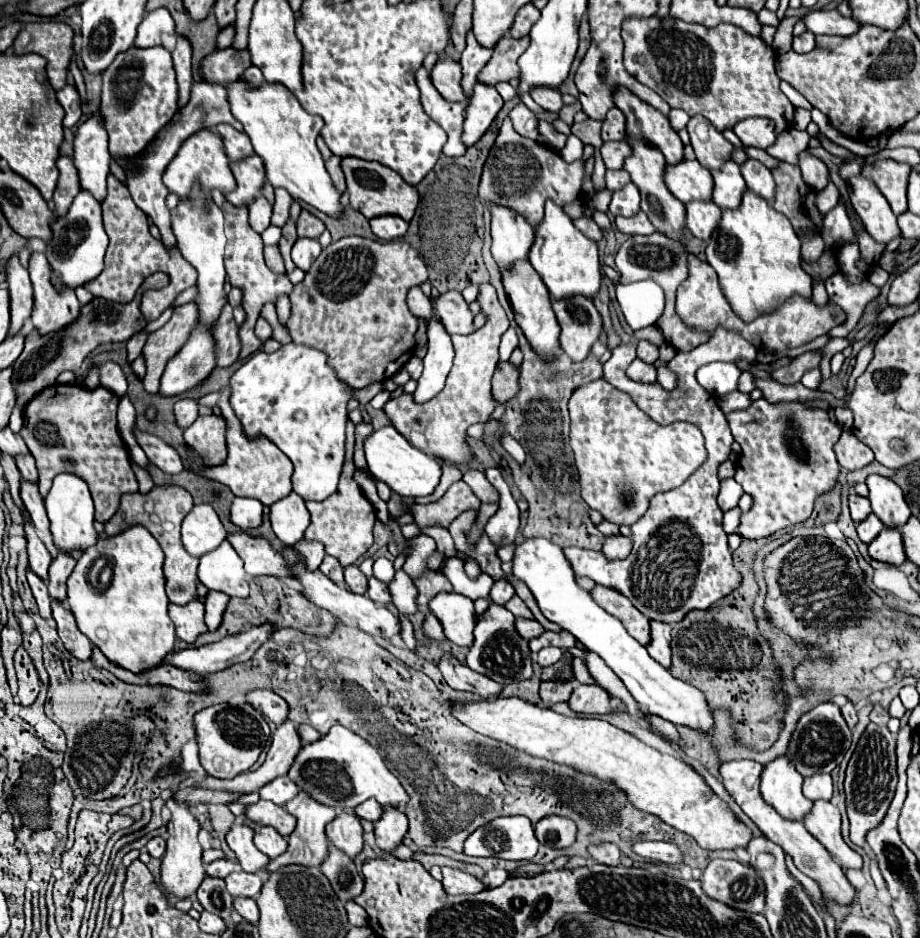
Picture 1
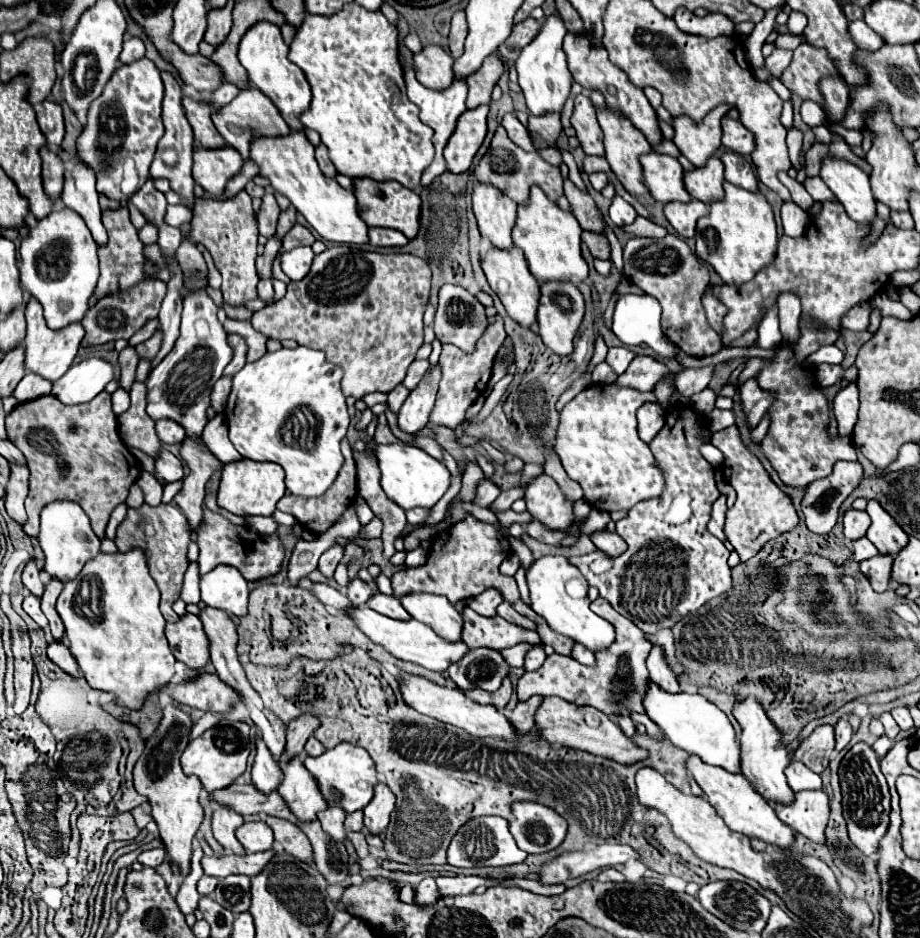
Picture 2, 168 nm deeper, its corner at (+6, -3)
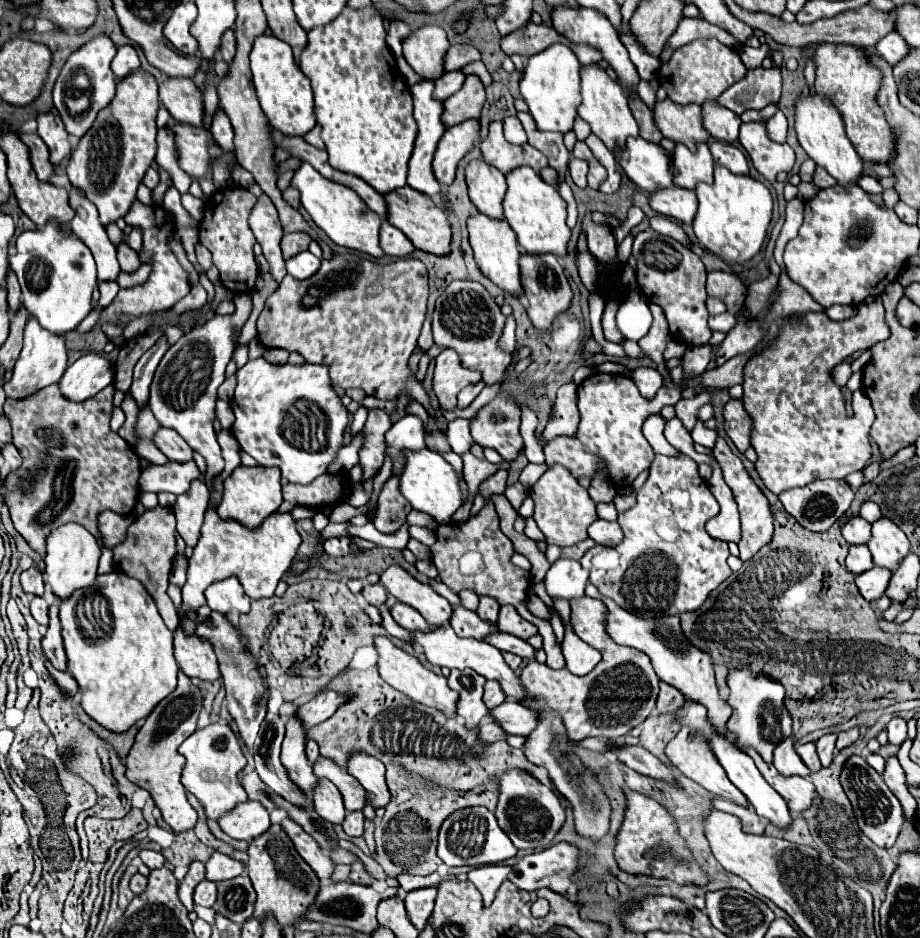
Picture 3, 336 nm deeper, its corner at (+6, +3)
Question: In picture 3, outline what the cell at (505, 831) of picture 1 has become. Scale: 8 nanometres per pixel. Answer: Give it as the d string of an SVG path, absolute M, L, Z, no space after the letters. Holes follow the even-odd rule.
M481 806L455 810L453 814L449 814L443 820L443 824L439 828L437 856L447 866L471 866L471 868L483 866L483 864L497 864L497 862L505 862L505 860L513 858L517 854L517 848L513 846L509 836L505 836L505 832L501 832L501 828L495 822L497 820L495 820L493 812L489 812L487 808L481 808Z

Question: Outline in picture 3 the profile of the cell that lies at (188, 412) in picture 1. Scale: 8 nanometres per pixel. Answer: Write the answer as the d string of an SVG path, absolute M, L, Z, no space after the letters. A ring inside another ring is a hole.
M159 428L153 436L153 442L169 458L169 462L183 464L193 458L193 450L171 428Z

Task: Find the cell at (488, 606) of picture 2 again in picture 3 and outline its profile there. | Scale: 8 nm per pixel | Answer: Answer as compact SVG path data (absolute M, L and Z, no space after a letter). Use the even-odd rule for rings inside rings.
M481 596L481 604L477 608L477 616L489 624L495 624L497 620L497 612L499 612L499 604L497 600L493 598L487 598L487 596Z

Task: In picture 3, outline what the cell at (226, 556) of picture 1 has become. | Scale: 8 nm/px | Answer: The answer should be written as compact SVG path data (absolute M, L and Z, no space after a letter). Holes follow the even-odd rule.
M229 578L229 580L221 580L217 584L211 584L205 590L207 596L207 604L211 610L221 612L221 614L229 614L231 610L237 610L241 614L249 612L249 596L245 596L245 590L241 588L237 578Z

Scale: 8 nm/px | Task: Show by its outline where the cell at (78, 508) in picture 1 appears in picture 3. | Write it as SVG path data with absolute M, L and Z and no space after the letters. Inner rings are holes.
M63 524L61 528L53 530L47 540L47 556L45 556L45 582L51 586L53 594L61 600L67 600L73 596L79 588L91 588L97 584L97 566L99 566L101 546L95 540L91 532L81 528L79 524Z

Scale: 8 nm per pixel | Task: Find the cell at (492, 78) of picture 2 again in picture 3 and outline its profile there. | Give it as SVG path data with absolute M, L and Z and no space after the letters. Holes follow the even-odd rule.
M467 76L463 88L449 100L445 100L441 122L445 124L445 128L451 128L465 120L479 118L483 102L485 102L485 86L475 76Z

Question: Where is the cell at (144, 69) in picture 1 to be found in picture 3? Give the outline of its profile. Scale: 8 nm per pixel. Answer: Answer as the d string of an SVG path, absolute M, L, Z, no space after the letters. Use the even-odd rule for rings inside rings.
M143 70L133 72L129 80L121 80L121 84L117 84L113 102L99 112L93 128L85 134L85 138L79 140L75 152L69 158L65 170L69 182L97 206L103 226L117 222L129 212L137 186L155 158L157 108L159 100L155 78Z

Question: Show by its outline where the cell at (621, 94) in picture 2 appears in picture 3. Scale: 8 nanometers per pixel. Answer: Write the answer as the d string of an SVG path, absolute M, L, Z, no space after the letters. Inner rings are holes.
M555 6L555 8L551 10L551 20L553 20L553 28L555 28L559 34L563 34L567 40L571 40L571 42L575 42L575 44L589 44L589 46L593 46L593 48L599 48L601 54L603 54L603 58L605 58L605 60L613 66L613 70L617 72L619 84L621 84L625 90L633 92L633 90L637 88L637 84L639 84L639 74L637 74L633 62L629 60L627 48L621 44L619 34L617 34L617 30L613 28L613 24L611 24L609 20L605 20L605 16L603 16L601 12L597 12L597 10L593 10L593 8L583 8L583 6L577 6L577 8L575 8L575 6Z

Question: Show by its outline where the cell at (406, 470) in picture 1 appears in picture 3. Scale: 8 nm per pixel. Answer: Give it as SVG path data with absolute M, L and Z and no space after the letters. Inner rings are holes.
M423 448L421 452L405 452L405 472L401 472L399 480L401 492L411 502L411 506L433 516L433 520L439 524L449 524L453 514L463 506L459 474L449 462L441 460L441 456L437 456L429 448Z

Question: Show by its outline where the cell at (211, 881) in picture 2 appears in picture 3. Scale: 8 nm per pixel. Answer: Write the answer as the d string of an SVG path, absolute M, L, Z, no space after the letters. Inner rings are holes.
M203 880L197 884L195 888L195 904L201 904L201 906L213 906L215 904L215 898L217 898L217 884L209 882L209 880Z

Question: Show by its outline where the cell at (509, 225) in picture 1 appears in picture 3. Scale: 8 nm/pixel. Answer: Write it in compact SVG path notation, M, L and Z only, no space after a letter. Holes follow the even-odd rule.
M483 158L471 160L465 168L465 178L469 186L469 198L479 212L489 218L503 218L501 200L505 196L505 176Z

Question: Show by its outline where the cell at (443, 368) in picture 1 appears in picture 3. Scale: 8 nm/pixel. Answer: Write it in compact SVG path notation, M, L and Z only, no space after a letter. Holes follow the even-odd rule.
M417 416L401 418L385 434L385 444L387 444L387 454L391 456L391 462L393 462L391 474L399 476L403 470L403 464L405 464L403 452L405 450L421 450L427 446L421 420Z

